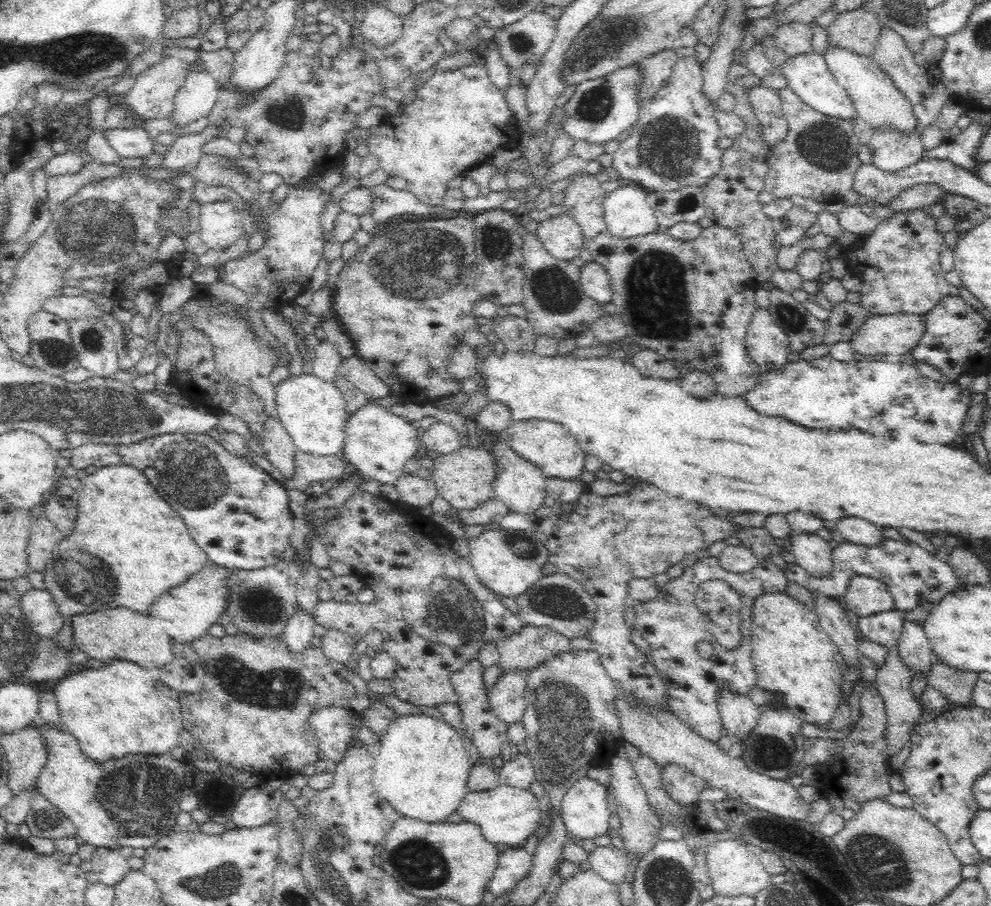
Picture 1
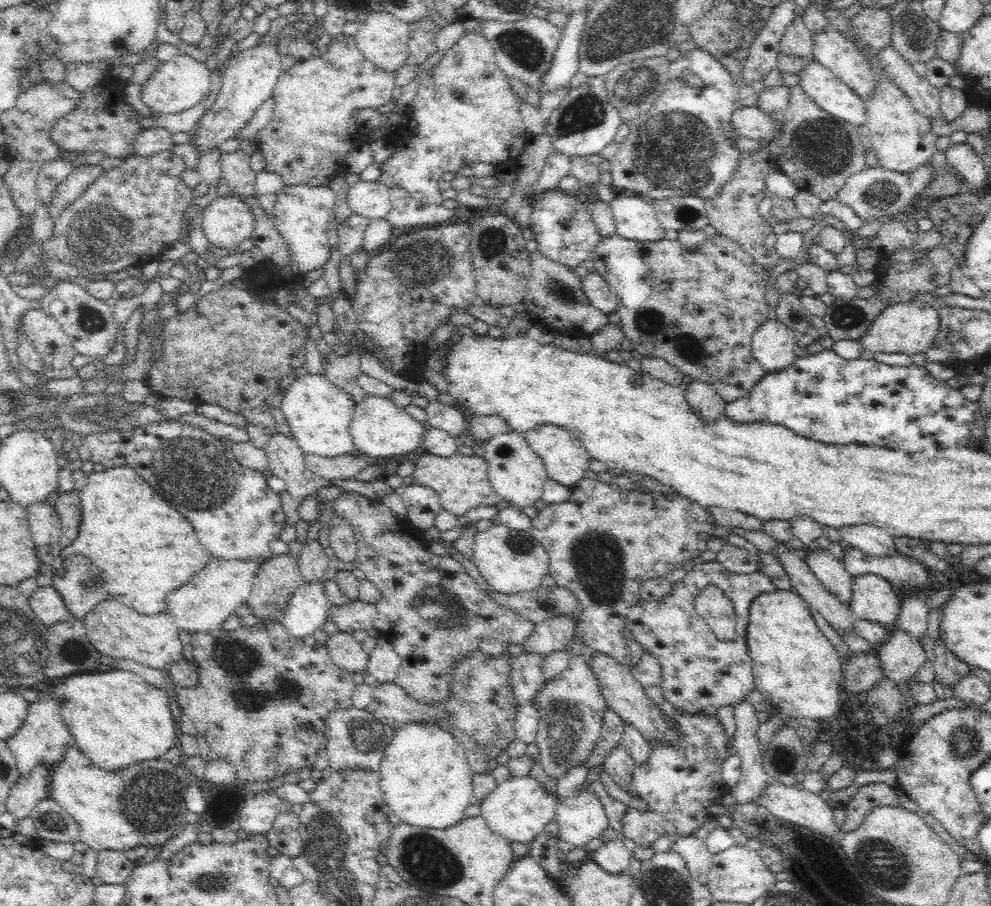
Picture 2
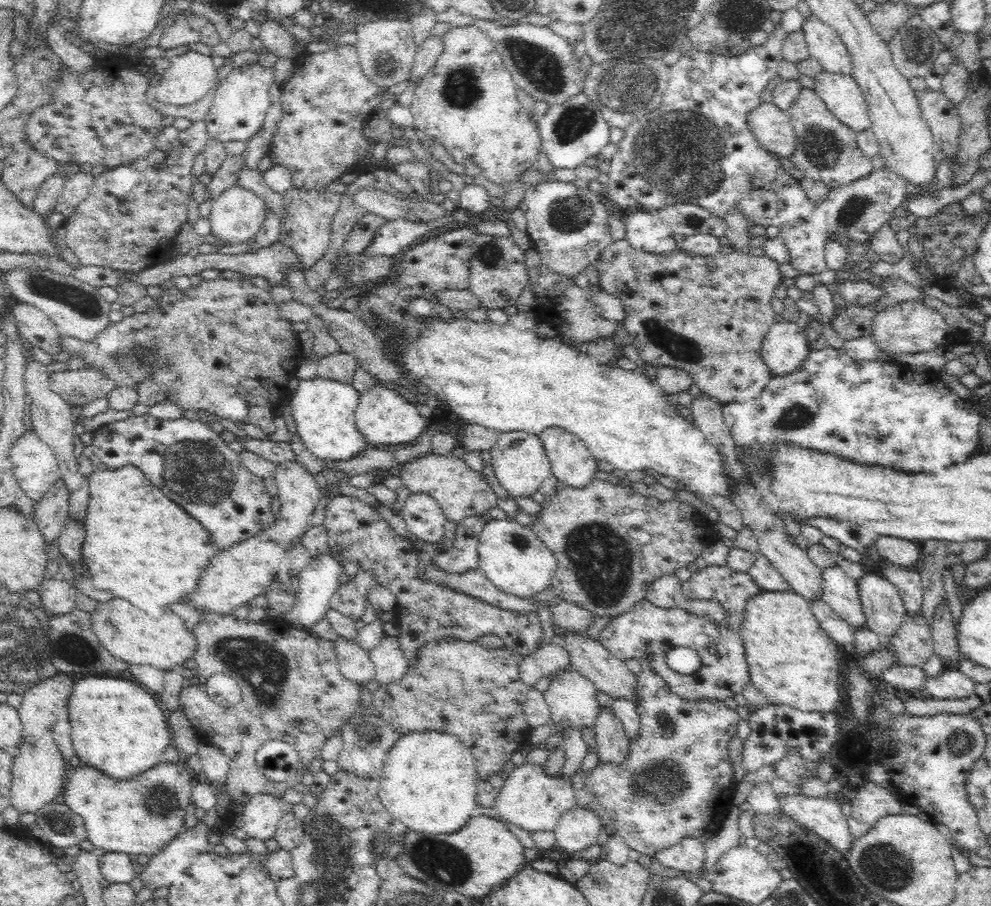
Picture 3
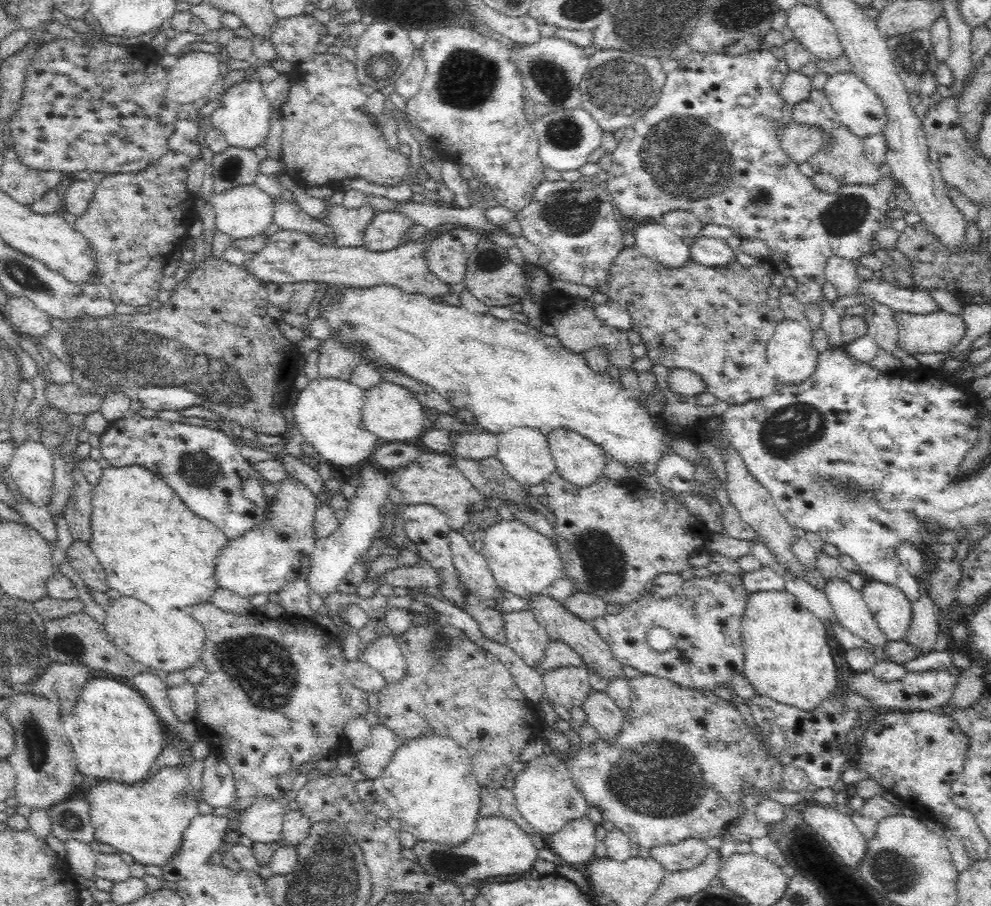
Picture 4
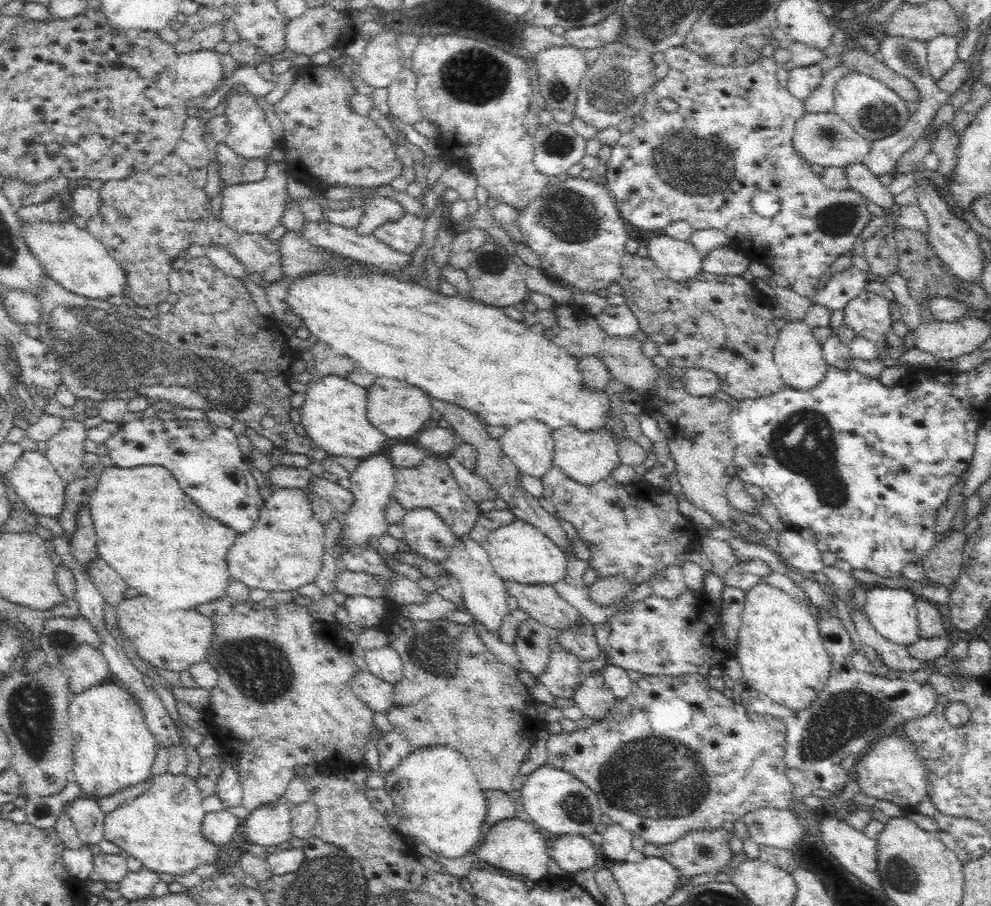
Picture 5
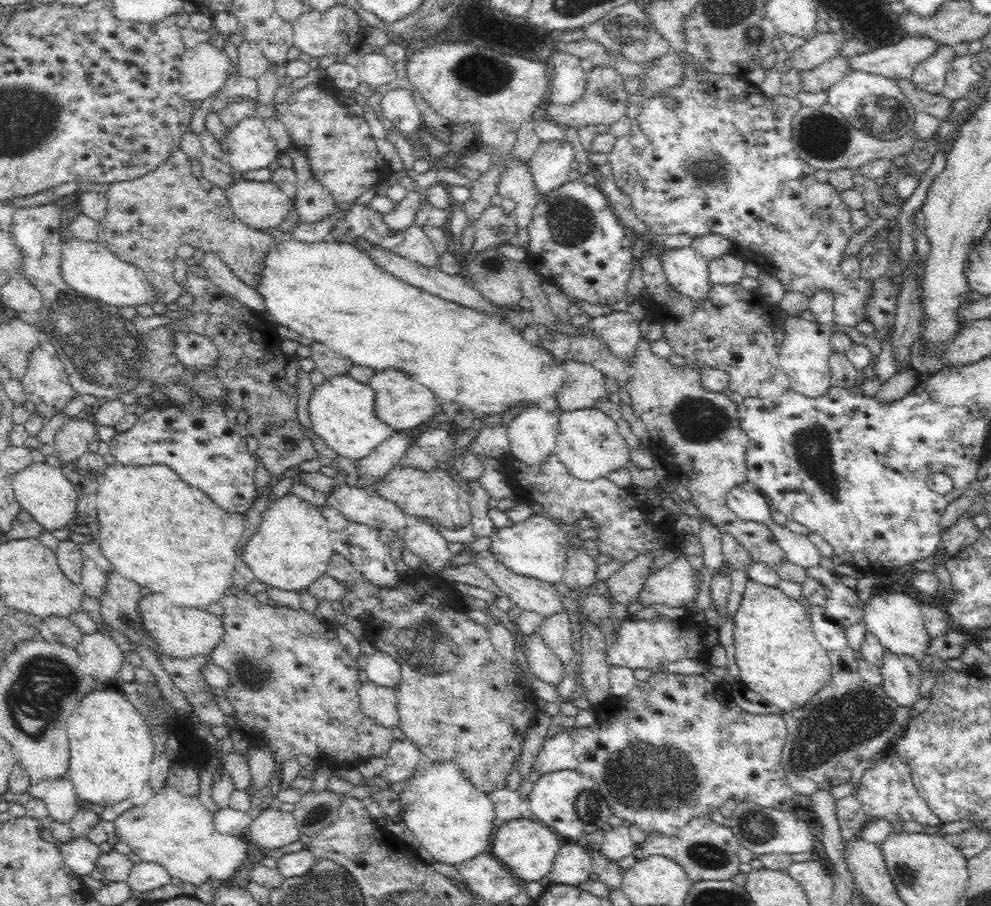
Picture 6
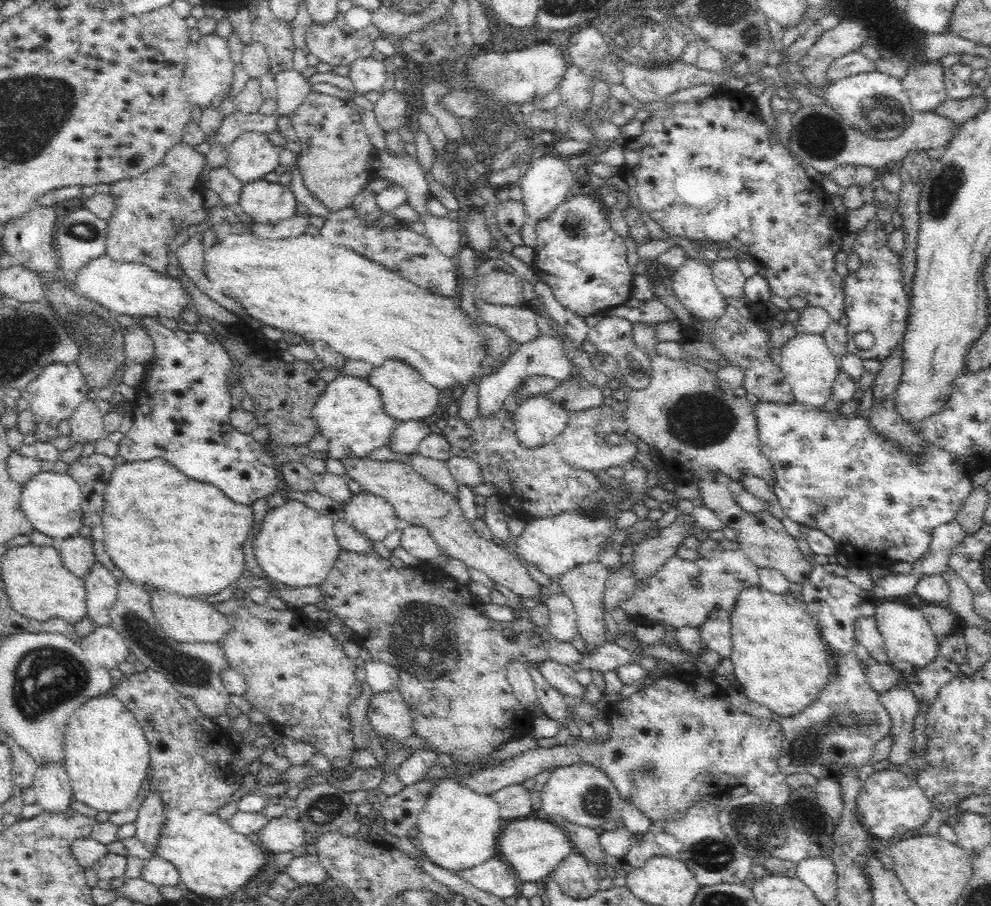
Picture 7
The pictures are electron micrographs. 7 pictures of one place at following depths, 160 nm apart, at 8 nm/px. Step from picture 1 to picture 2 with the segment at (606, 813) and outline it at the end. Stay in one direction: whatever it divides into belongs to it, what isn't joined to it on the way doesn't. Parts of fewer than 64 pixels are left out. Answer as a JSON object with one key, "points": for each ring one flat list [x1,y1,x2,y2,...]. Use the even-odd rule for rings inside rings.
{"points":[[608,707,608,711,604,714,604,720,602,721,598,742,590,756,582,763,588,770,603,764,607,754,622,741,625,724,611,708],[589,785,565,797,556,808,555,819,559,837,580,848,592,838,599,838,609,828,603,802,589,789]]}

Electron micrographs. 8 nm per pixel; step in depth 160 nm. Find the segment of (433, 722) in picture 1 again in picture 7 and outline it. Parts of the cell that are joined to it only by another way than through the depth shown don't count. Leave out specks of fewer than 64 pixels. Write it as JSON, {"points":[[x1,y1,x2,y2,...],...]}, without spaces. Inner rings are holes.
{"points":[[450,774,432,780,432,790,418,814,415,828,426,857,455,872,472,868,498,855,497,840,501,834,502,819,499,804,490,795,479,795]]}

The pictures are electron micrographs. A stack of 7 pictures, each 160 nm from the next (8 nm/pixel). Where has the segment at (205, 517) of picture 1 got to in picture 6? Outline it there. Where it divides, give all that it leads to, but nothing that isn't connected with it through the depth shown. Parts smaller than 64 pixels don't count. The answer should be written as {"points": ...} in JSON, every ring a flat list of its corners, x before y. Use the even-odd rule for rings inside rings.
{"points":[[192,398,191,406,183,409,170,403,139,416,134,426,112,439,109,454,122,465,169,466,187,486,200,490,227,514,244,516,257,498,254,475,260,461,248,454,246,439,234,431,221,402],[193,405,200,410,192,410]]}

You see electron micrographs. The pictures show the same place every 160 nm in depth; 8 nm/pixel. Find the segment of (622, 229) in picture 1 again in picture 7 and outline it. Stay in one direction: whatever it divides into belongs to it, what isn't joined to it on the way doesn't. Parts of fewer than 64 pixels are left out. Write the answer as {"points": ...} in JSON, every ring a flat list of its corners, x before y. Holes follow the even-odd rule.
{"points":[[686,258,671,277,671,289,689,314,708,320,724,314,724,296,714,284,708,262]]}

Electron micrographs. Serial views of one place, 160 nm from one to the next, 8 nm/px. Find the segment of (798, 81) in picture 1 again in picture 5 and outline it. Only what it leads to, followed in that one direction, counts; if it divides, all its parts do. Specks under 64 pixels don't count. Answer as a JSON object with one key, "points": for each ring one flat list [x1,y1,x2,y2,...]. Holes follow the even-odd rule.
{"points":[[851,72,840,78,834,86,833,95,833,112,870,142,886,138,904,128,911,114,898,94,879,80,859,72]]}

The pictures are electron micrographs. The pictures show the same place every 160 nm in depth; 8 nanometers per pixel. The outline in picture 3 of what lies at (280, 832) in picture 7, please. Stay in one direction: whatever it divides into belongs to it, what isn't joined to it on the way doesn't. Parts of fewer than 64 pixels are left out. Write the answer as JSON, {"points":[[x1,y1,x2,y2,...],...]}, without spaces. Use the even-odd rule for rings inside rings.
{"points":[[271,794,253,796,241,810,241,828,248,838,268,840,274,836,276,826,285,813,282,801]]}

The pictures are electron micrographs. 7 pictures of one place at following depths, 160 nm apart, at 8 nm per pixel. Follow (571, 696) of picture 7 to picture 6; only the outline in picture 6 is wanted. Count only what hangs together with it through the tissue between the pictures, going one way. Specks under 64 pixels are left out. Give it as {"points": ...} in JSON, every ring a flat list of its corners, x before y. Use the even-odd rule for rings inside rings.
{"points":[[539,631,528,634,524,638,524,653,526,654,526,667,536,678,558,685,565,672,560,659,547,647]]}

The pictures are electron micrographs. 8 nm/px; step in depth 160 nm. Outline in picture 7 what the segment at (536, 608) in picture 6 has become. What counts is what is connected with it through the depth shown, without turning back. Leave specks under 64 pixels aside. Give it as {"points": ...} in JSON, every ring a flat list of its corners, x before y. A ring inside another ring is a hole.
{"points":[[368,457,346,458,341,462,346,467,347,479,358,482,364,492,386,499,394,508,402,524,417,525,428,529,446,556,458,558,469,568,484,572,490,581,500,584,520,599,534,599,536,604,545,604,546,598,541,598,542,586,532,579,524,564,514,559,505,547,487,541,472,530,463,516,456,496,428,482,407,462,395,460,381,462,370,460]]}

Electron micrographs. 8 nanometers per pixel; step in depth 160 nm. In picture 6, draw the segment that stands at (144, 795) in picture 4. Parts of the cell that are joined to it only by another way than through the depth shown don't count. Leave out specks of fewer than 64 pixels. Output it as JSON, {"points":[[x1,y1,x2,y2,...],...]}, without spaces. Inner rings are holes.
{"points":[[165,784,150,798,150,804,136,806,126,810,113,821,114,836,118,841,124,842,131,848,131,852,137,854,141,861,156,862,166,869,171,877,180,878,182,882,190,882,194,886,200,886,202,882,211,882,214,885,228,882,228,876,235,873,242,860,246,858,250,840,244,837,220,834,214,829,213,812,206,809,200,803,198,794,178,794,174,790,168,790]]}

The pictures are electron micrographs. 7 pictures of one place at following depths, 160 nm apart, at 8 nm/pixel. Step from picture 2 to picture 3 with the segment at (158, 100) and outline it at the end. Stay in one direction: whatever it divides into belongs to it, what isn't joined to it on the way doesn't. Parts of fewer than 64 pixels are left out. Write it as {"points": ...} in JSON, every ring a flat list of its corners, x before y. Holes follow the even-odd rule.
{"points":[[186,52,170,59,169,67,162,73,166,80,166,94,156,94,157,100,174,106,189,106,202,100,214,88,217,70,211,55]]}

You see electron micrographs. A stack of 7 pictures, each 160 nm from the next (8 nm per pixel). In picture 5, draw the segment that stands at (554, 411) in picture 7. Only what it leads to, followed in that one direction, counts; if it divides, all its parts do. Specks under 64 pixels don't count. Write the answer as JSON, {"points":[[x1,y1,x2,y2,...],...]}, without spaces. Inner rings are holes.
{"points":[[526,419,509,426,497,442,520,474,542,479,553,465,555,447,551,431,542,422]]}

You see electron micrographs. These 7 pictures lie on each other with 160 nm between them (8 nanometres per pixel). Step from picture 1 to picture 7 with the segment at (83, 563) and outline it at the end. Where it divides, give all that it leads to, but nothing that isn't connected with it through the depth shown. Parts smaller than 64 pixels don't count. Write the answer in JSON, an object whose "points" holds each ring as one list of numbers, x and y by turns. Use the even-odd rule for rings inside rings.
{"points":[[154,459,146,462,123,463,116,465,112,475,110,476,108,485,103,493,104,507,102,512,102,524,104,527,103,545,106,554,110,557,110,561,114,566,122,572,123,576,132,583,138,583,142,586,152,584,156,589,172,590,172,593,180,595,184,598,197,598,205,600,205,597,217,595,225,588,229,588,244,571,244,557,242,557,242,544,246,540,246,536,253,528,254,514,250,505,235,504,230,501,220,490,214,486,192,480,181,474,175,466,170,465,162,459]]}

